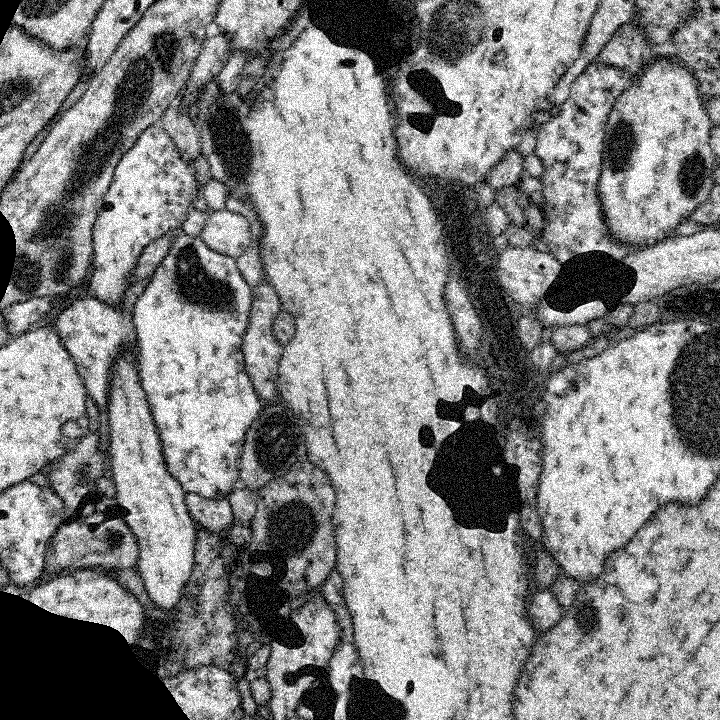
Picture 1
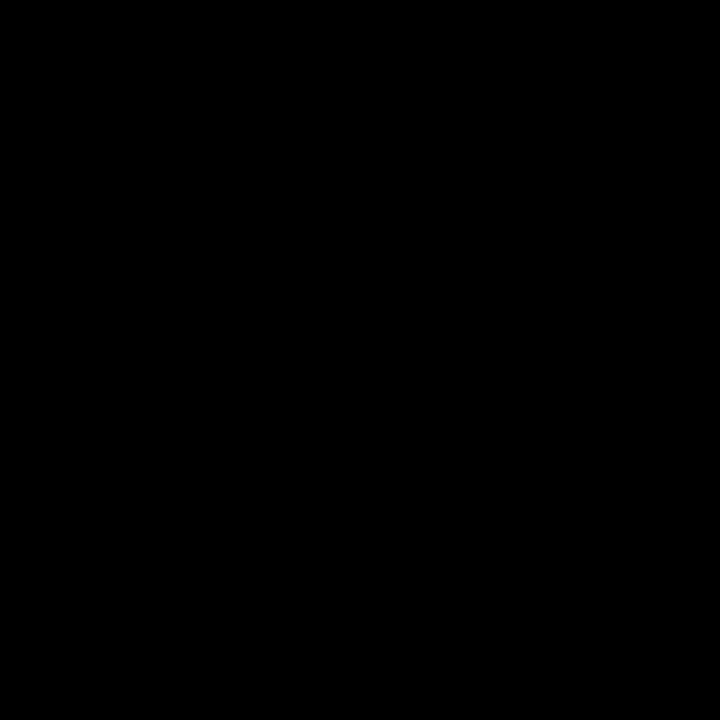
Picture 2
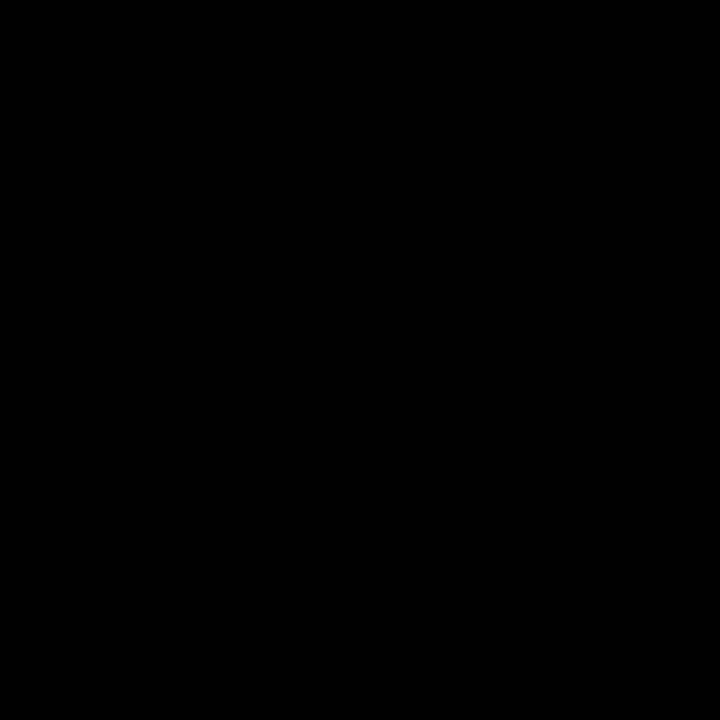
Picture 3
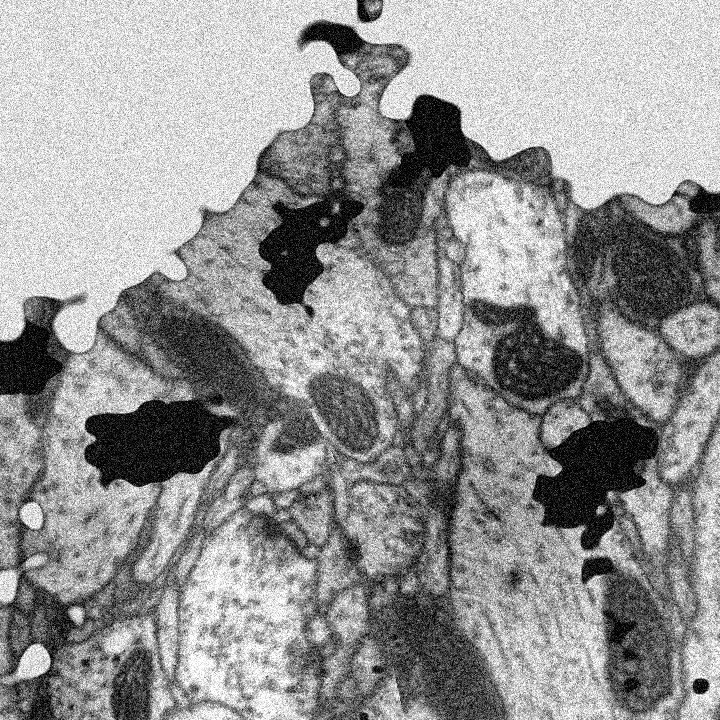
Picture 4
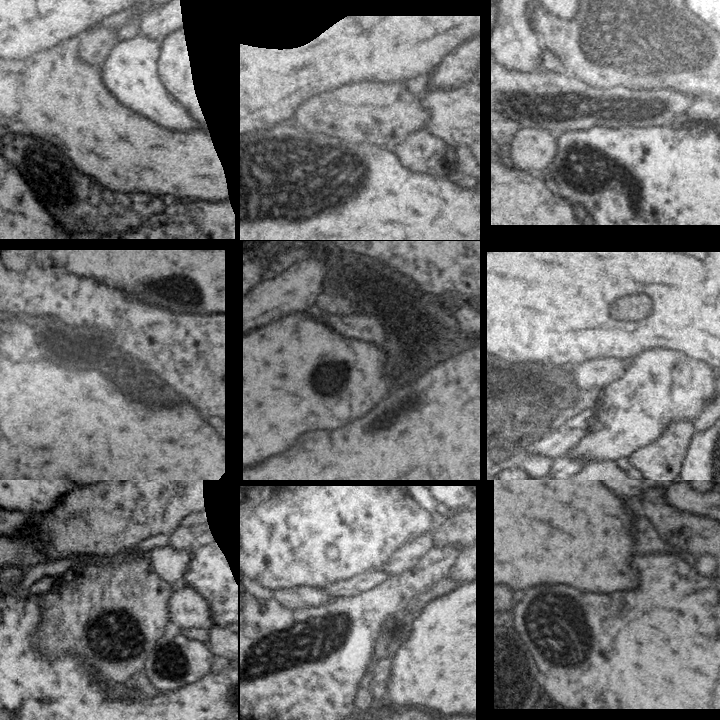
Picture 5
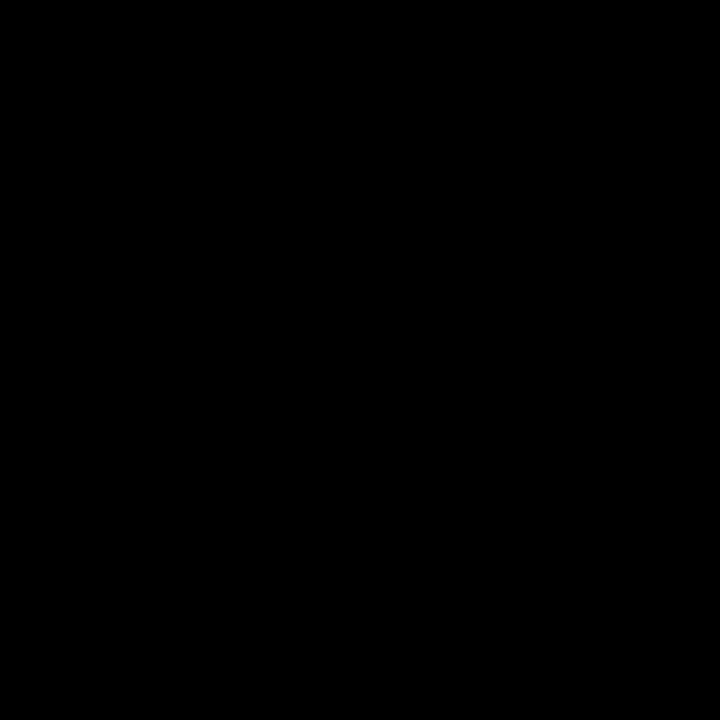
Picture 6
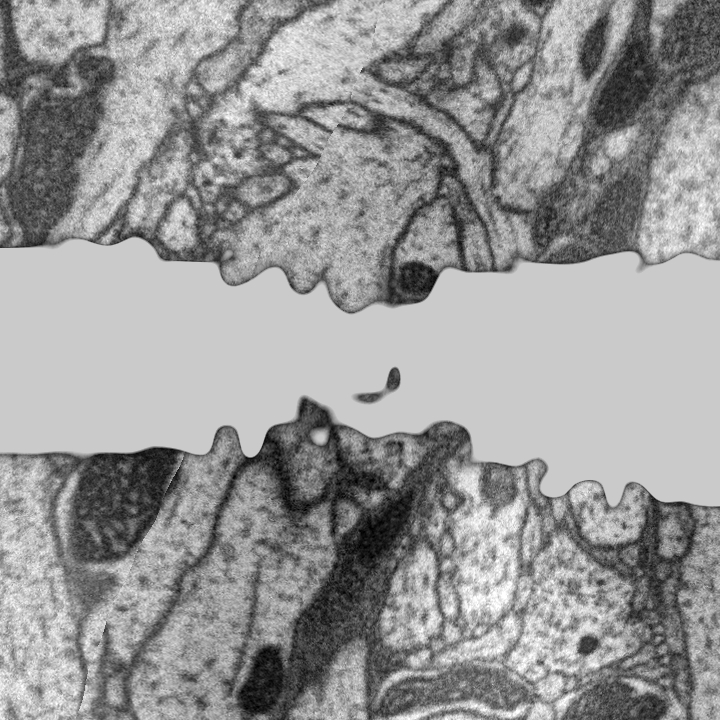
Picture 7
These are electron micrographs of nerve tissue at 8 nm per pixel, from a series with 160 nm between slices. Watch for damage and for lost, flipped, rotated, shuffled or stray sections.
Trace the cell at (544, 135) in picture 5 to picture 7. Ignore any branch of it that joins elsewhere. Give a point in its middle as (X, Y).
(178, 232)

